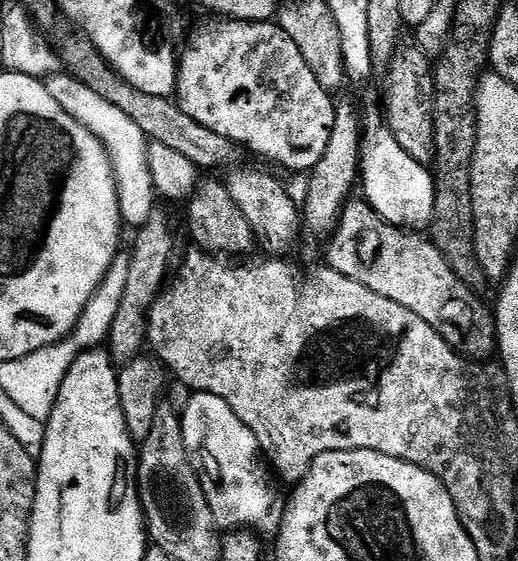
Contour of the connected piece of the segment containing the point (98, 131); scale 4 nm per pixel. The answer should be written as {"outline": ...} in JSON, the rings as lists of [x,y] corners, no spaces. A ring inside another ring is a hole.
{"outline":[[[61,71],[47,78],[45,85],[58,105],[77,123],[90,130],[107,150],[117,180],[123,222],[127,226],[136,226],[136,229],[149,226],[158,201],[148,154],[150,138],[138,127],[138,123],[134,123],[134,119],[130,119],[130,115],[103,99],[102,95],[96,95],[90,87],[77,81],[75,75]]]}

